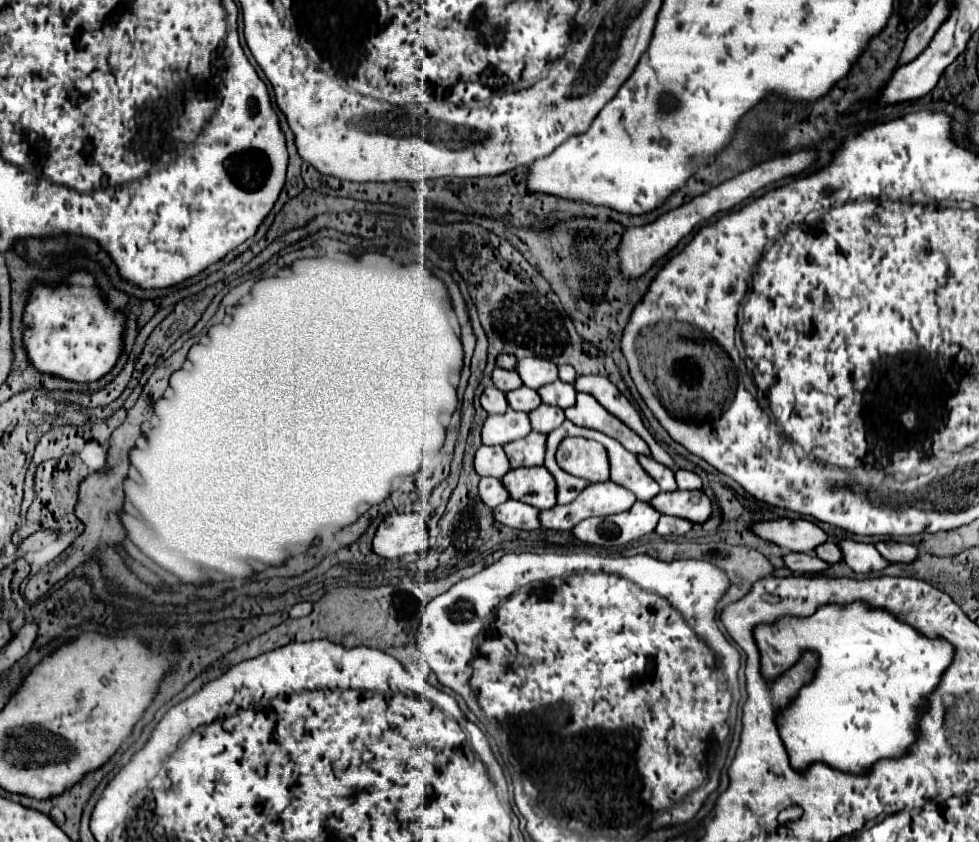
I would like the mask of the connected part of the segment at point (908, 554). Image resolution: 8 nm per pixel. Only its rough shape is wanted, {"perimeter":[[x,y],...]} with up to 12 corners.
{"perimeter":[[877,542],[889,562],[909,564],[919,550],[905,542]]}

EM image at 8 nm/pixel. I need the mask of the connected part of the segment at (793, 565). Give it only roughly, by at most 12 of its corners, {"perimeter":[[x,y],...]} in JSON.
{"perimeter":[[787,552],[785,566],[793,572],[817,574],[831,564],[811,554]]}

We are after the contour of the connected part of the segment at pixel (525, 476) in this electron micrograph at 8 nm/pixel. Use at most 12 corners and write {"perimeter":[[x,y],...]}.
{"perimeter":[[545,466],[503,476],[513,500],[549,510],[555,478]]}

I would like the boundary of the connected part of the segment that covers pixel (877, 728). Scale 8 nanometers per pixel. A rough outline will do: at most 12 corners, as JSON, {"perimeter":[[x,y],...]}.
{"perimeter":[[863,602],[759,626],[795,770],[865,772],[915,742],[953,658]]}

